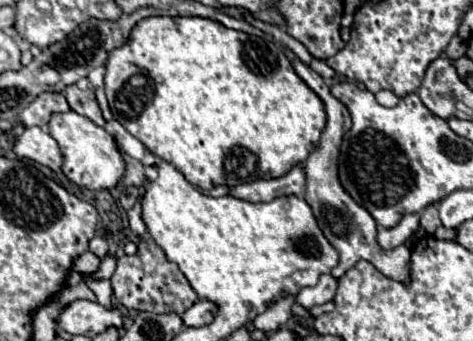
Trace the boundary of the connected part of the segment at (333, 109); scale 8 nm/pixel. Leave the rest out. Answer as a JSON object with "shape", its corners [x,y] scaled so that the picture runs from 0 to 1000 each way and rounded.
{"shape":[[[603,147],[603,158],[619,182],[624,211],[679,287],[679,299],[687,311],[687,328],[691,328],[691,370],[687,370],[687,381],[679,393],[679,411],[674,411],[670,434],[645,469],[641,493],[645,493],[645,516],[649,516],[645,587],[662,610],[666,639],[670,639],[687,698],[717,739],[717,774],[700,792],[700,804],[708,815],[721,815],[738,786],[746,786],[763,757],[772,757],[776,768],[797,780],[797,792],[805,792],[814,809],[839,815],[844,827],[865,827],[865,745],[869,745],[869,733],[856,716],[848,716],[848,721],[839,721],[831,733],[810,733],[801,721],[801,710],[797,710],[797,657],[789,651],[789,633],[767,604],[746,592],[746,581],[738,581],[738,569],[729,569],[725,545],[717,540],[717,522],[712,522],[712,440],[717,440],[717,416],[721,416],[725,393],[742,370],[738,328],[729,323],[729,311],[721,299],[712,299],[712,287],[704,287],[696,276],[696,252],[687,246],[687,235],[670,211],[662,211],[649,188],[628,176],[611,147]]]}

